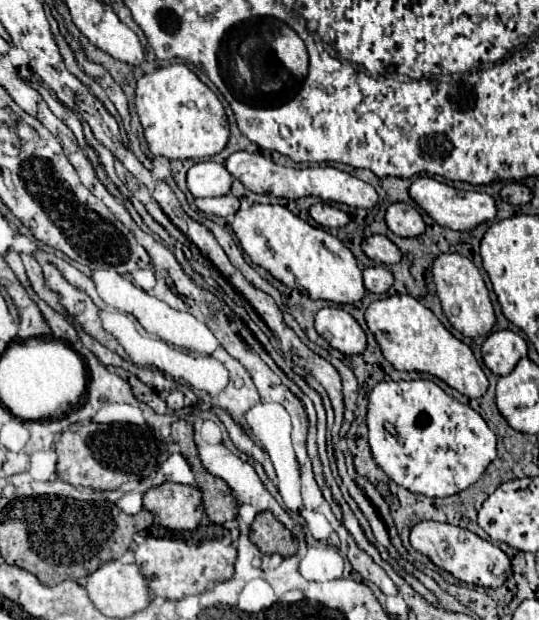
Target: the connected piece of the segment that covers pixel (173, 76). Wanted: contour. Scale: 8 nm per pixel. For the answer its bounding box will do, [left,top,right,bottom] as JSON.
[135,63,229,159]

